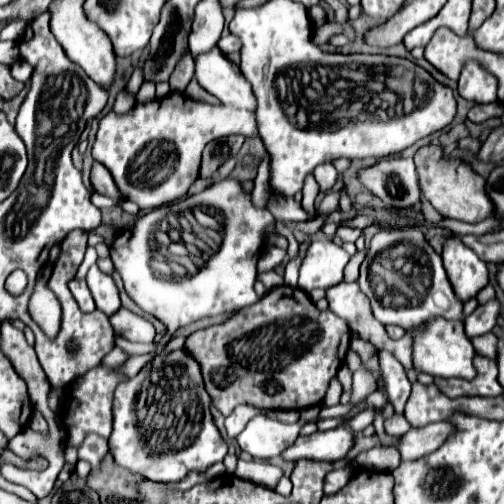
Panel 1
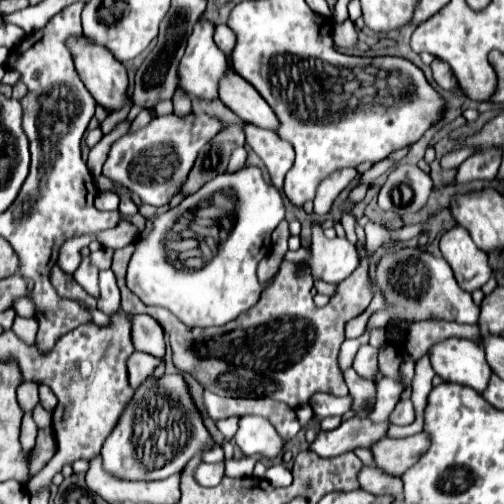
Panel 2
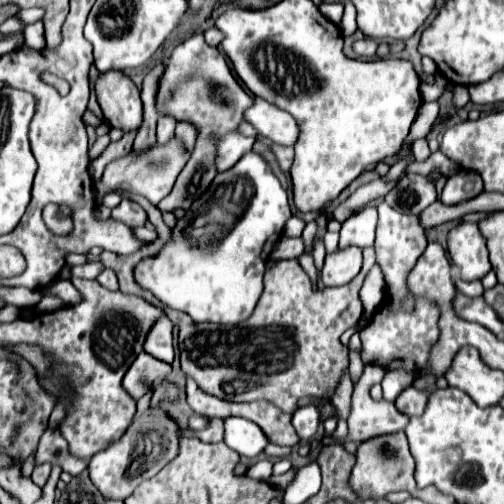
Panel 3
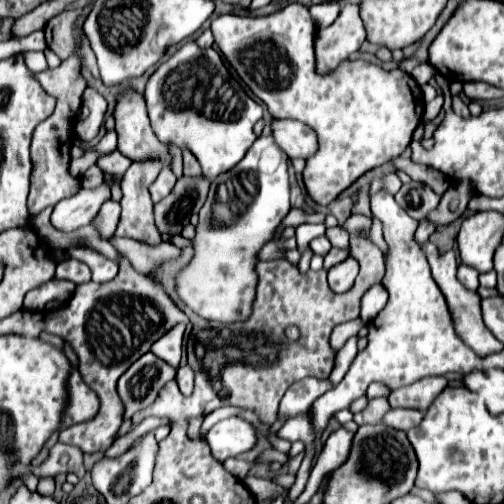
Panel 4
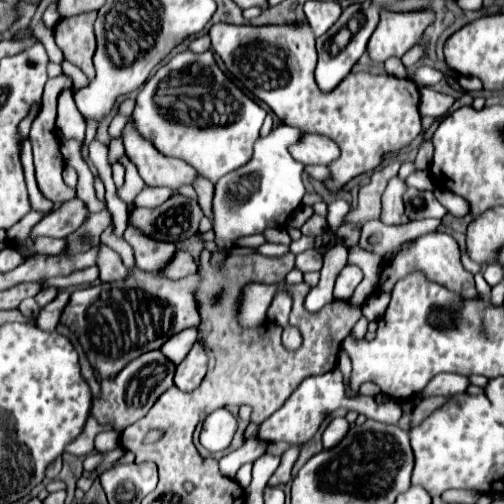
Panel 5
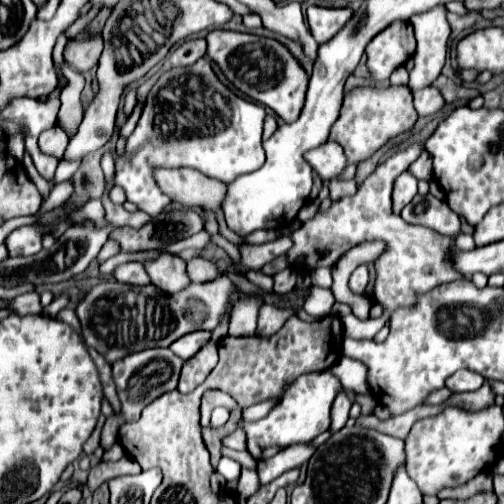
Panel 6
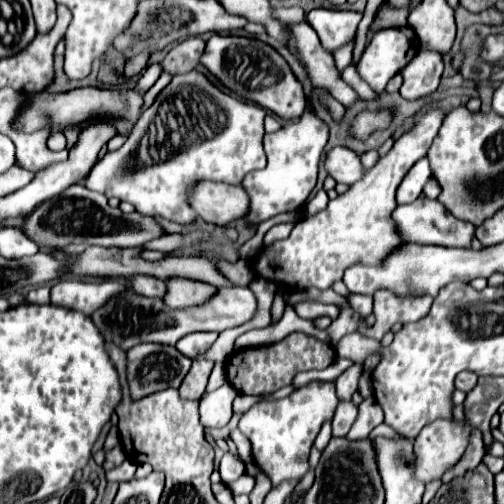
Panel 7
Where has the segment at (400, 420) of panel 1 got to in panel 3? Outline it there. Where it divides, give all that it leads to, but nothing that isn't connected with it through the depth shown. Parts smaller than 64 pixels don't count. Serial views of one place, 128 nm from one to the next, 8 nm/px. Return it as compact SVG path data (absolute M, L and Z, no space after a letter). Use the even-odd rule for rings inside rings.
M408 386L398 398L396 398L396 408L400 408L400 412L404 412L406 416L422 416L424 406L428 402L430 390L418 390L414 386Z

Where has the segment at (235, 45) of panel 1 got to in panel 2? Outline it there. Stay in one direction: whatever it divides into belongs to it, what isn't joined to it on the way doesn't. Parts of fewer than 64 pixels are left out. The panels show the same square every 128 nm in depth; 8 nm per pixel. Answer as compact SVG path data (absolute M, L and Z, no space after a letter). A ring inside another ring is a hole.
M218 24L218 26L216 26L214 40L216 40L216 46L218 46L226 56L230 56L232 48L234 48L234 44L236 44L236 36L234 36L234 32L232 32L226 24Z

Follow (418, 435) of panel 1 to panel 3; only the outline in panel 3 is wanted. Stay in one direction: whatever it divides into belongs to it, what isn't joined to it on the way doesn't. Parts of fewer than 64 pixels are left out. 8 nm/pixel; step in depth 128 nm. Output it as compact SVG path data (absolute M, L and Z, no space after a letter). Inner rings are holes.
M404 432L396 434L386 434L378 438L370 438L358 446L356 452L356 466L350 476L352 488L358 492L360 498L370 498L374 496L384 498L388 492L398 492L398 490L416 490L414 484L414 458L408 450L408 440Z

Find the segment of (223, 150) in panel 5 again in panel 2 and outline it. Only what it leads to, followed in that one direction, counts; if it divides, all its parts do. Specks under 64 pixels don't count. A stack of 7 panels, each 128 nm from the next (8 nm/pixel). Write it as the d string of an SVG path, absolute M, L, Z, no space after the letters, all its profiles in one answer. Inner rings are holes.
M200 18L194 26L192 36L188 38L188 48L178 68L178 84L190 96L204 100L218 98L218 82L228 68L226 56L214 44L212 36L214 24L206 18ZM236 148L236 150L232 152L230 164L228 164L228 172L240 170L240 168L244 166L244 162L246 162L246 150L244 150L244 148Z

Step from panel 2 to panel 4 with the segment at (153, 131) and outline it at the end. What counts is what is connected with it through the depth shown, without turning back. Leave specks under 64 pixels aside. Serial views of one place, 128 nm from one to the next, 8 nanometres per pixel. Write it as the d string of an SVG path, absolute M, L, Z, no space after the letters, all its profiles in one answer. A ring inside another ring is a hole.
M168 166L162 168L162 172L158 174L158 178L150 184L150 196L152 196L152 202L156 204L156 202L160 202L162 198L166 198L166 196L172 192L174 184L176 184L176 176L174 176L174 172L172 172ZM104 180L98 188L82 188L78 194L70 196L70 198L64 198L60 200L56 206L54 206L54 212L52 212L52 224L62 230L62 232L74 232L78 230L80 226L88 226L92 222L92 218L96 216L96 212L100 210L100 206L110 198L110 182Z

